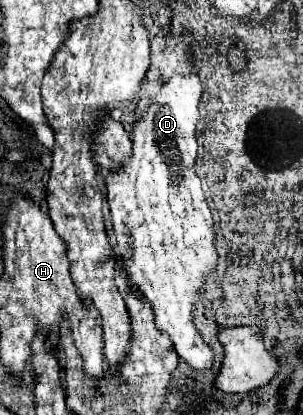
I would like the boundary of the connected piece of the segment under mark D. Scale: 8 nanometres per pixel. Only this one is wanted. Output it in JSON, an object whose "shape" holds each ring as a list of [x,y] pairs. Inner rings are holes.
{"shape":[[[188,71],[182,75],[174,75],[168,79],[160,93],[152,99],[150,109],[136,119],[130,129],[132,141],[132,155],[122,161],[112,173],[108,175],[108,205],[112,217],[112,229],[116,237],[116,251],[122,259],[122,269],[128,273],[130,281],[140,289],[140,293],[150,301],[156,327],[164,329],[172,343],[174,351],[194,369],[206,371],[214,361],[212,349],[204,343],[196,327],[192,325],[192,309],[196,299],[202,295],[202,283],[206,275],[216,267],[218,253],[216,253],[216,239],[212,229],[212,213],[208,209],[202,183],[196,177],[194,163],[198,153],[196,143],[196,121],[198,121],[198,101],[202,97],[202,85],[196,71]]]}

